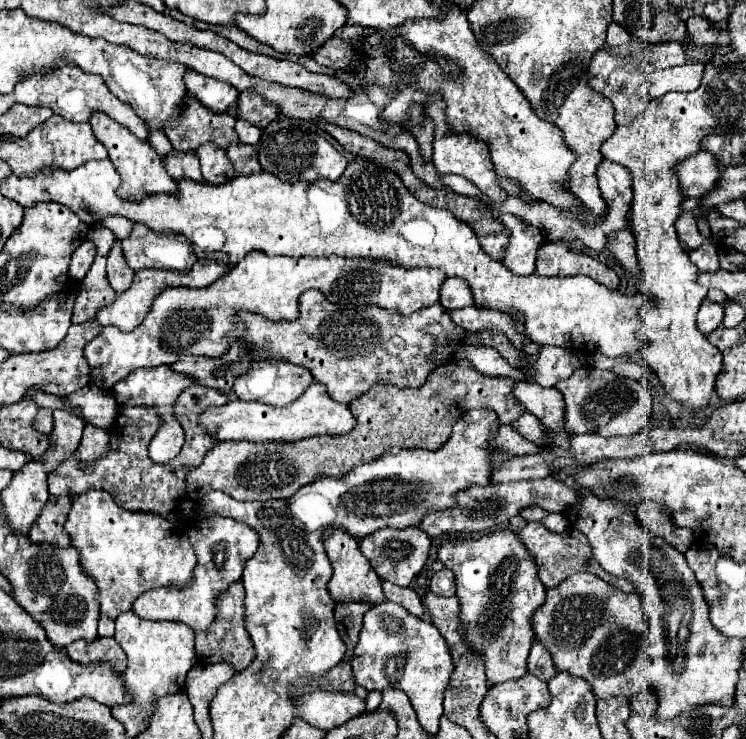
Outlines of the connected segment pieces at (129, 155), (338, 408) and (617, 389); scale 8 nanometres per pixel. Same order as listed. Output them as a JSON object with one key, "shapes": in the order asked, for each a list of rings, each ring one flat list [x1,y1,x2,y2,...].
{"shapes":[[[93,112,89,118,89,124,91,124,95,138,107,148,111,162,115,164,117,172,121,174,123,182,119,188,119,196,129,198,129,200,141,200,145,196,159,194,159,192,165,192,165,194,177,192,177,184,171,180,171,176,167,176,161,156,155,152,155,148,147,140,139,140,135,134,131,134,129,128,117,124,103,112]],[[315,382,307,392,287,406,271,406,261,402,233,400,225,406,209,408,201,414,203,428,219,442,225,440,249,440,249,442,297,442,317,434,347,434,355,428,355,416,347,404,335,402,323,384]],[[579,368,571,378,561,380,555,388,565,396,565,428,571,434,595,432,599,436,633,436,651,416,653,398,649,390,639,380,621,378,609,370]]]}

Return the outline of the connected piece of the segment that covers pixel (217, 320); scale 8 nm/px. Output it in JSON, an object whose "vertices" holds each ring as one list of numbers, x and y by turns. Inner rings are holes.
{"vertices":[[253,250,227,276,207,288,167,288,155,302,141,326,131,332,107,326,85,346,91,366,91,380,101,390,111,390,119,380,137,368,175,364,185,356,223,356,227,348,245,334,239,312,259,312,269,320,299,318,299,296,305,290,319,290,333,304,375,304,379,308,411,314,439,300,445,272,439,268,403,268,387,260,345,258,345,256,267,256]]}

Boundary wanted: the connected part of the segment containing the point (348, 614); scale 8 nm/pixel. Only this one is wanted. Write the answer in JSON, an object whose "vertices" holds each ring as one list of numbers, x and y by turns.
{"vertices":[[337,602,335,606,335,620,337,620,337,630,339,636,343,638,343,642,347,644,347,656,343,658,343,662,349,662,353,656,353,650,357,646,359,640,359,632,363,628,363,614,371,608,373,604,365,604,365,602]]}

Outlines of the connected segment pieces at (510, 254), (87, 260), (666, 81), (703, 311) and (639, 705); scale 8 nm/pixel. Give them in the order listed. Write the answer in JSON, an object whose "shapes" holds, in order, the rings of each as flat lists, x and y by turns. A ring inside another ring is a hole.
{"shapes":[[[499,214,497,218,509,228,509,248,505,250,505,260,501,262,519,276,535,272,535,254,537,248,545,242,543,234,511,214]],[[83,240,81,246,73,252,71,268,69,268,69,278,83,280,85,274,89,272,89,268,91,268,93,260,95,260,95,244,91,240]],[[687,62,683,66,667,68,667,70,655,70,649,76,651,82,651,98,657,98,661,94,667,94,671,90,695,90,701,84,705,62]],[[703,300,699,312,697,312,697,328,703,334,711,334,713,330,717,330,723,322,723,308,713,304,711,300]],[[645,690,639,696,631,698,629,706,631,706,633,714,639,714,643,718,651,718,653,712,655,712,655,696,653,696,651,690]]]}

